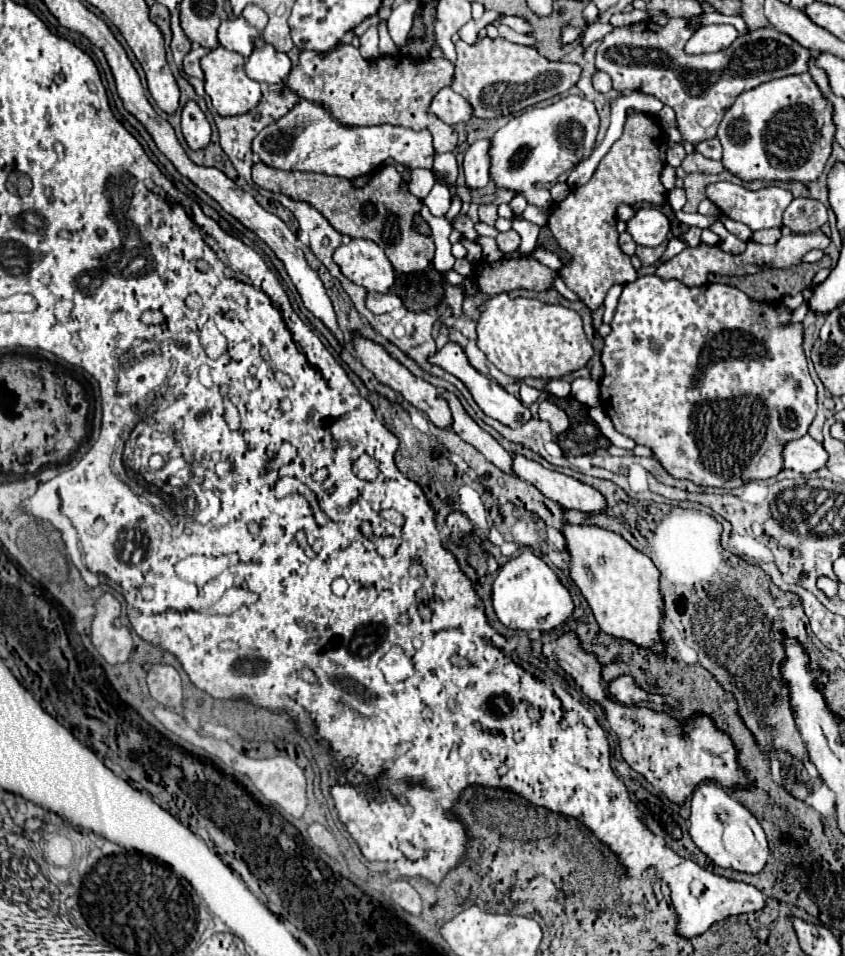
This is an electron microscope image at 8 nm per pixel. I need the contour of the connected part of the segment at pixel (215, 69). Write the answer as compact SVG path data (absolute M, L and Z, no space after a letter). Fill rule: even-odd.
M223 46L211 50L203 60L201 60L201 68L205 72L205 92L211 96L213 108L217 110L219 116L239 116L245 114L249 110L253 110L259 102L261 102L261 86L259 82L251 80L245 70L243 70L245 58L237 52L229 52Z

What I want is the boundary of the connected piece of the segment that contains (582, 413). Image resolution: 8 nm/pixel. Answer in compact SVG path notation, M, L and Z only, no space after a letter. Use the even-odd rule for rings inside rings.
M573 396L567 398L549 398L553 404L563 408L571 420L571 426L565 434L559 436L559 446L567 456L583 456L593 454L599 448L607 448L609 442L597 428L597 424L589 416L589 406L577 402Z

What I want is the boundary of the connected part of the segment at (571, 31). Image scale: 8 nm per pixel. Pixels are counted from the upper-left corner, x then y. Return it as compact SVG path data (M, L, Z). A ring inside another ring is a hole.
M573 26L563 28L563 30L561 30L561 46L573 44L575 40L581 38L581 34L583 34L583 28L573 28Z

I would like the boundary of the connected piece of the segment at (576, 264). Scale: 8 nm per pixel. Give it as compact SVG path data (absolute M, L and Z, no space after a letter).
M629 112L621 138L603 156L591 180L583 186L571 188L567 198L553 202L549 208L547 226L559 246L571 254L571 262L557 274L591 312L599 310L613 284L629 284L637 278L629 256L623 254L617 244L617 206L635 206L641 202L661 206L665 202L667 192L659 180L667 148L663 136L663 128L653 116L645 112Z

